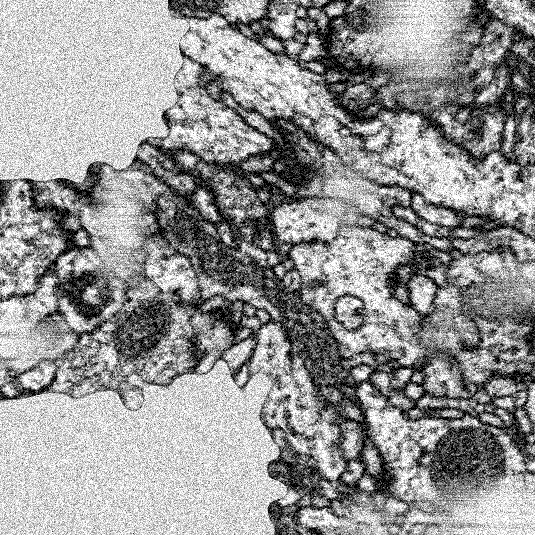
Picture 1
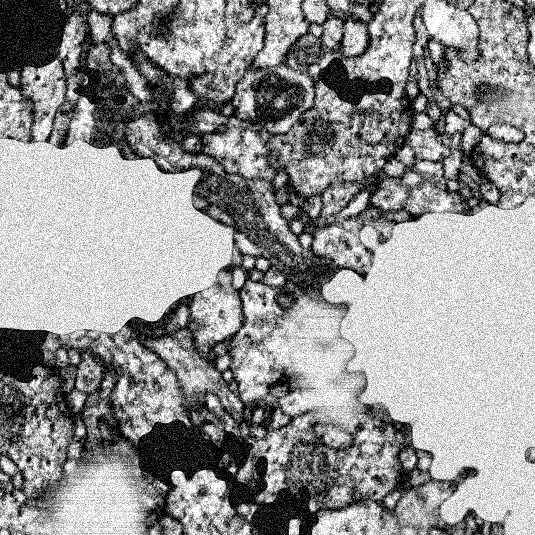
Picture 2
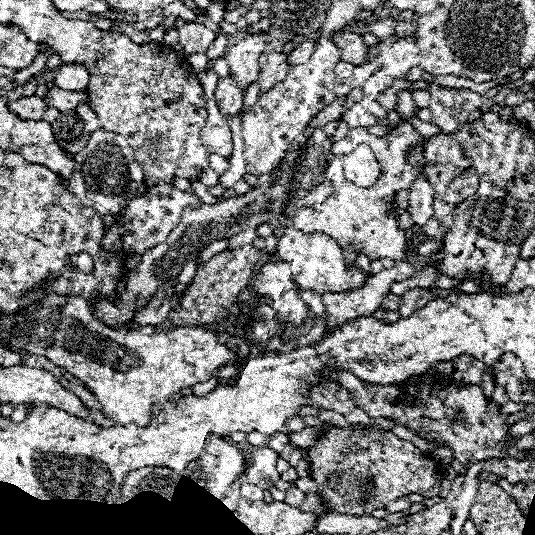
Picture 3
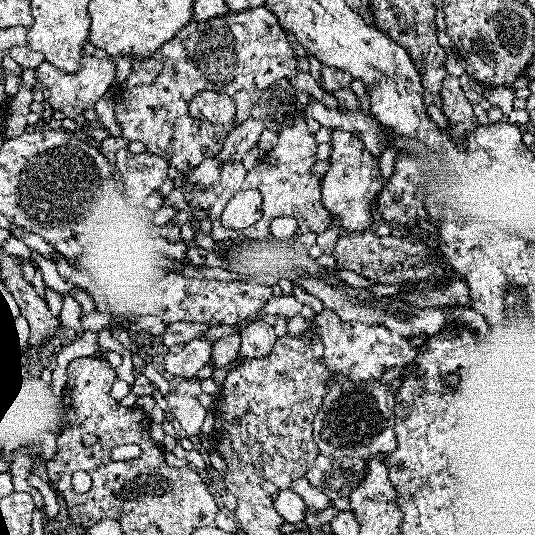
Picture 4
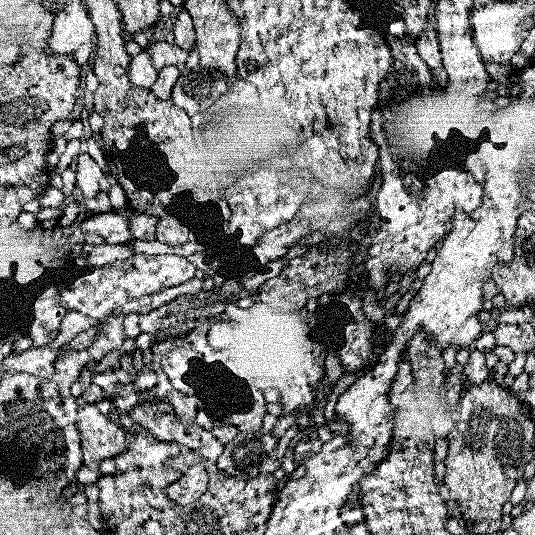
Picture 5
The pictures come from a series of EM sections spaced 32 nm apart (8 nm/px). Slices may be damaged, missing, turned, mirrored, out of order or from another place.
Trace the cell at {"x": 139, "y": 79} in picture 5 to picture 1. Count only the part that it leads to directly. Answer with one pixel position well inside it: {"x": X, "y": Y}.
{"x": 40, "y": 378}

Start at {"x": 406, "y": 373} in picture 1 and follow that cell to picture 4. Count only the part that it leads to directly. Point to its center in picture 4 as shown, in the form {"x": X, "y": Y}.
{"x": 163, "y": 214}

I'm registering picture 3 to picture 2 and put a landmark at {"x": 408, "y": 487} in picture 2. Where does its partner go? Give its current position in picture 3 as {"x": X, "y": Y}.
{"x": 534, "y": 123}

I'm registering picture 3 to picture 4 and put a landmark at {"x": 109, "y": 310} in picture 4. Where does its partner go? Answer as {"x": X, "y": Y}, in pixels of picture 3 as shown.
{"x": 341, "y": 29}

